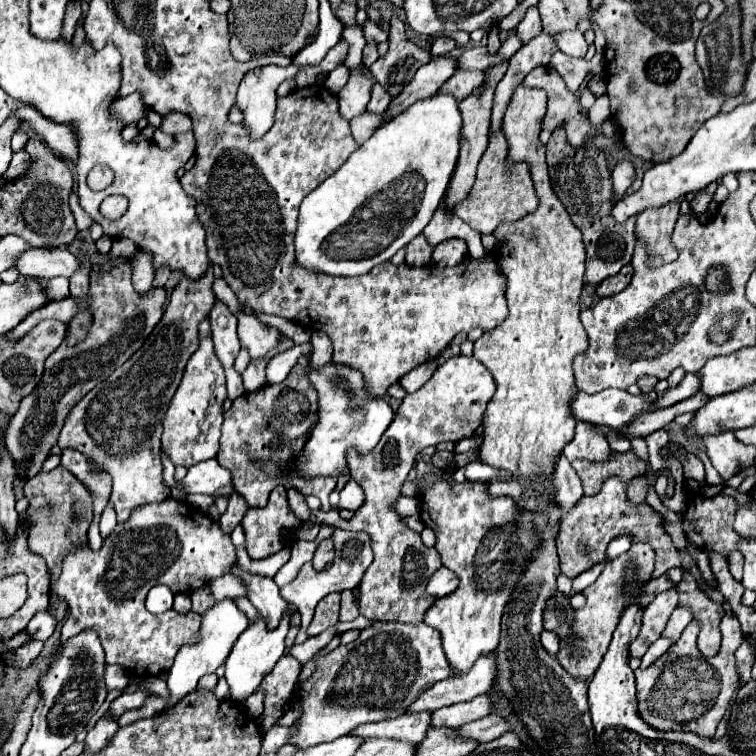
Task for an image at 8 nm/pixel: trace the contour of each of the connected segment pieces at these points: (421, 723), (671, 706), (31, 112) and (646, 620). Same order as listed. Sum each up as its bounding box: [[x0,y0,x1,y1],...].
[[350,711,432,743],[634,615,744,739],[18,105,78,161],[630,587,678,653]]

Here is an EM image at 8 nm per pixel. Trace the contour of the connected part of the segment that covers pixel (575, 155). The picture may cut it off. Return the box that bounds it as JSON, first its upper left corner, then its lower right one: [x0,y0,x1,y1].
[546,129,636,285]

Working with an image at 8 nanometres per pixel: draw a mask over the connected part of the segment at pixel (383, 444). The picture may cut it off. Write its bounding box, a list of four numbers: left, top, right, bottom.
[287,355,496,625]

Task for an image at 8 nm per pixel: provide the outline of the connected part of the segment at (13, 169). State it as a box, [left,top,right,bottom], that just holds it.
[4,149,28,179]

